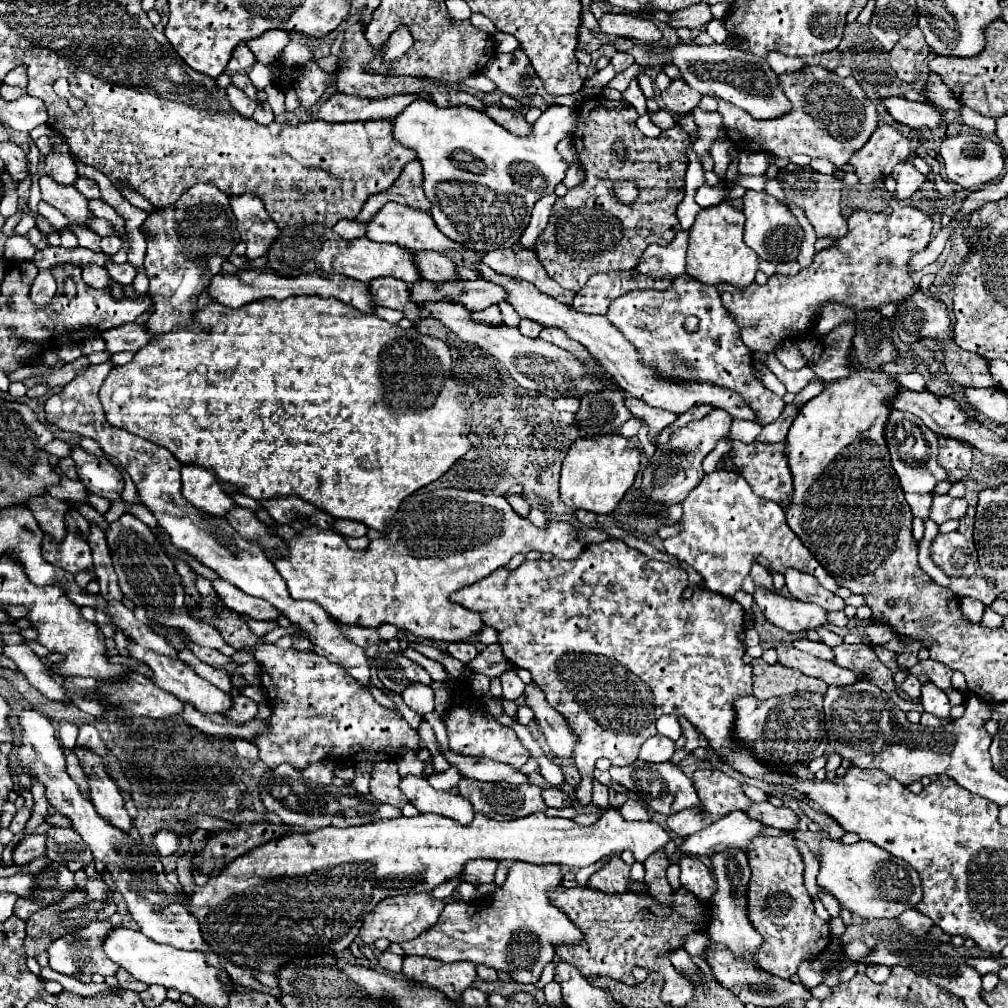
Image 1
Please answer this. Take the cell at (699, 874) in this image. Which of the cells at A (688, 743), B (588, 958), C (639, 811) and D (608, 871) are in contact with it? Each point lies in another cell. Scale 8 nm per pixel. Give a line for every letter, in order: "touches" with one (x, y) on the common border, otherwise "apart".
A: apart
B: touches (695, 894)
C: apart
D: apart

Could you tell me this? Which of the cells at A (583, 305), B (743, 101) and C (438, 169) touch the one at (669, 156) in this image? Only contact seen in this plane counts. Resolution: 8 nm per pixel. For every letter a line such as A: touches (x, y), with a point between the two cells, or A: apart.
A: touches (604, 272)
B: apart
C: touches (576, 121)

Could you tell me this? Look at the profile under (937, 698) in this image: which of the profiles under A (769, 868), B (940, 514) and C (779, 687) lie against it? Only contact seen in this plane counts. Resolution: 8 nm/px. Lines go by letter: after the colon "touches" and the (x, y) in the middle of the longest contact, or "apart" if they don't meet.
A: apart
B: apart
C: apart

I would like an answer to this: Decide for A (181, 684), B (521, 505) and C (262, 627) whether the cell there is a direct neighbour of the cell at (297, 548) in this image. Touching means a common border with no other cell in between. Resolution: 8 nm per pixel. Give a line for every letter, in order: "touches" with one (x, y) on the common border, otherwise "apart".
A: apart
B: touches (513, 508)
C: apart

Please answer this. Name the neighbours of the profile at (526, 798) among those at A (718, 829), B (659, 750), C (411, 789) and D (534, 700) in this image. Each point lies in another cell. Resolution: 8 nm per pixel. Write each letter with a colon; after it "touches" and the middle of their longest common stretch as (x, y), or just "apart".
A: apart
B: apart
C: touches (468, 800)
D: apart

